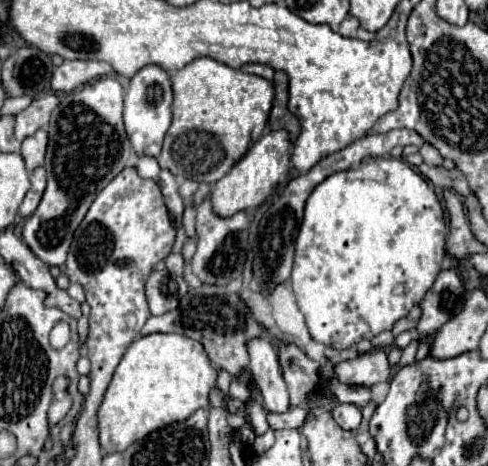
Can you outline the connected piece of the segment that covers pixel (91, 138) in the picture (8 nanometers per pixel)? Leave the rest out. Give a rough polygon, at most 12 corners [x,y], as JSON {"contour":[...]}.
{"contour":[[122,85],[52,111],[48,187],[22,237],[64,263],[88,207],[132,157]]}

